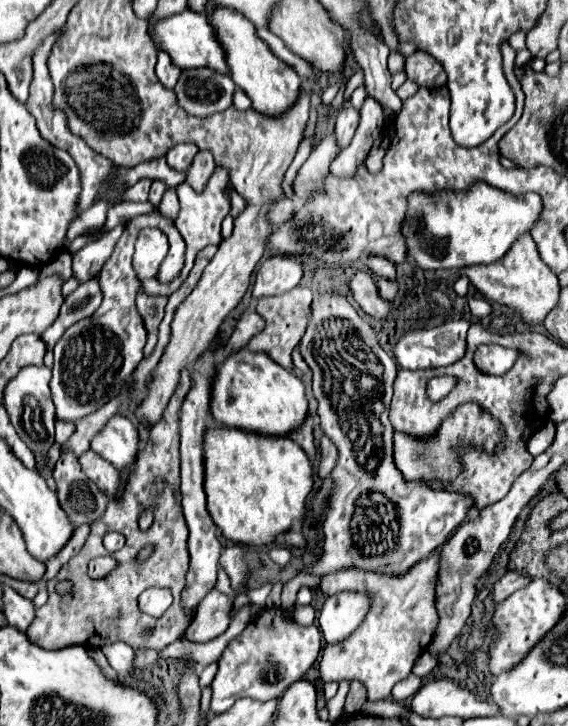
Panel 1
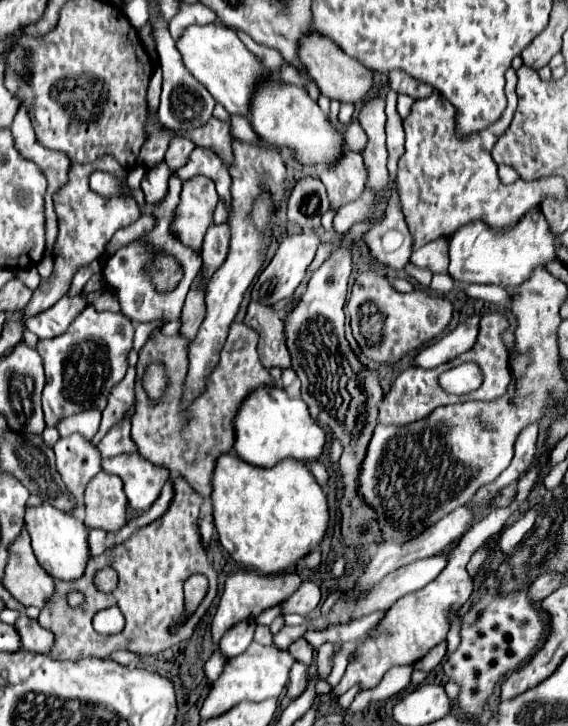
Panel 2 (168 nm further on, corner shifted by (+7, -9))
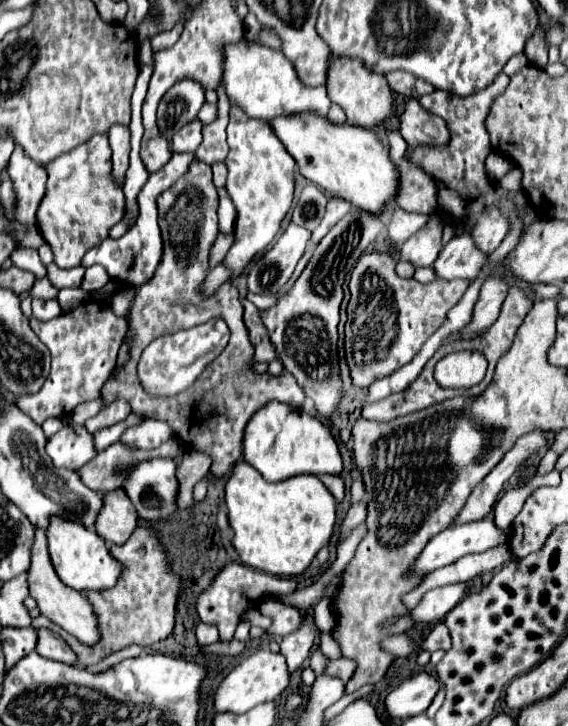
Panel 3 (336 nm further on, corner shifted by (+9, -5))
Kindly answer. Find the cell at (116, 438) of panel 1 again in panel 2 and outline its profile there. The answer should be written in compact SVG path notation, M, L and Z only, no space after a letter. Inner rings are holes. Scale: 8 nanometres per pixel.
M122 453L110 459L102 459L102 471L122 479L130 507L138 513L146 511L156 501L162 485L170 477L166 469L146 461L138 453Z

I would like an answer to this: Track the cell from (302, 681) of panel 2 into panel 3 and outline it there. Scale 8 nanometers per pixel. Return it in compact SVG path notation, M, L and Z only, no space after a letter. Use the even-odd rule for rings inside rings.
M312 613L312 615L304 615L300 621L300 627L294 633L284 637L284 641L280 643L280 651L288 661L290 673L294 673L304 663L304 659L310 655L310 649L314 647L314 641L320 637L320 633L322 631L316 627L314 613Z

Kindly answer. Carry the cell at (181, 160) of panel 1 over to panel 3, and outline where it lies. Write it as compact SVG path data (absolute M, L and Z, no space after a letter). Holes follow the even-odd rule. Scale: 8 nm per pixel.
M194 119L184 129L180 129L180 133L176 133L176 137L172 139L172 151L192 153L198 149L200 143L202 143L202 121Z

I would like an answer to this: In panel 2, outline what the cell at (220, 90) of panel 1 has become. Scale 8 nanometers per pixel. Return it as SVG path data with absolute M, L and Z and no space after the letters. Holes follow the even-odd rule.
M152 7L150 21L154 23L154 35L158 37L158 55L160 55L160 67L164 71L164 83L162 83L162 97L158 107L158 119L166 129L196 129L202 127L214 111L214 97L208 93L208 89L196 81L186 67L182 65L182 59L178 57L178 51L174 49L174 39L168 33L168 21L164 21L158 7Z

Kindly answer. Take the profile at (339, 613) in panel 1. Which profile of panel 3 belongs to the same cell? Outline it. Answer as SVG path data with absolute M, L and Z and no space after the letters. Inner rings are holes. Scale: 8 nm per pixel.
M490 517L486 519L478 519L478 521L472 521L472 523L462 523L462 525L452 525L448 529L444 529L442 533L438 533L436 537L430 539L430 543L426 545L426 549L422 551L422 555L418 557L418 561L414 563L412 571L416 575L426 575L426 573L432 573L444 565L450 565L454 563L456 559L468 555L468 553L482 553L482 551L488 551L500 543L506 543L506 535L502 531L498 531L498 527L494 525L494 521Z

